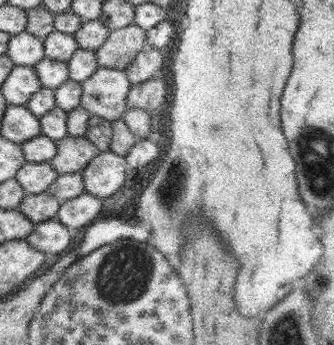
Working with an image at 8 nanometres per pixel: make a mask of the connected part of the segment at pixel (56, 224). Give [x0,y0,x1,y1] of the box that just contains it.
[25,220,71,254]

